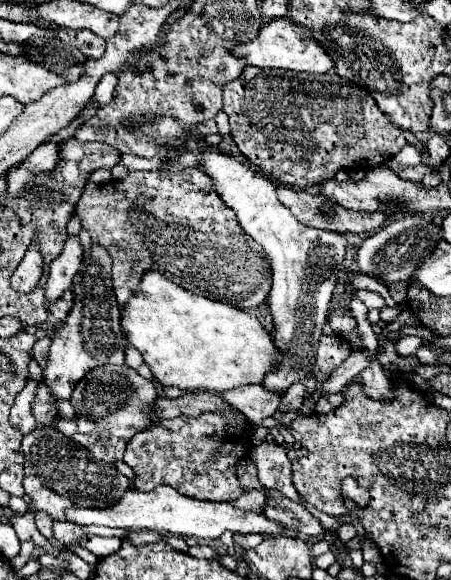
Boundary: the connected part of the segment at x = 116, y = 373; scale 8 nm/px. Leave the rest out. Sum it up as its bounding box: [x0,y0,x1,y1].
[57,365,157,465]

